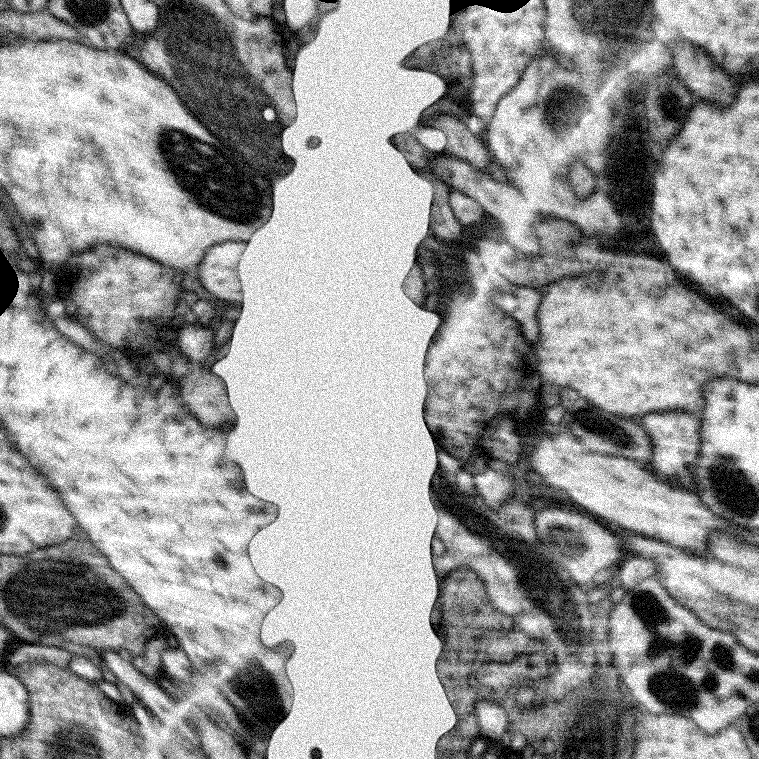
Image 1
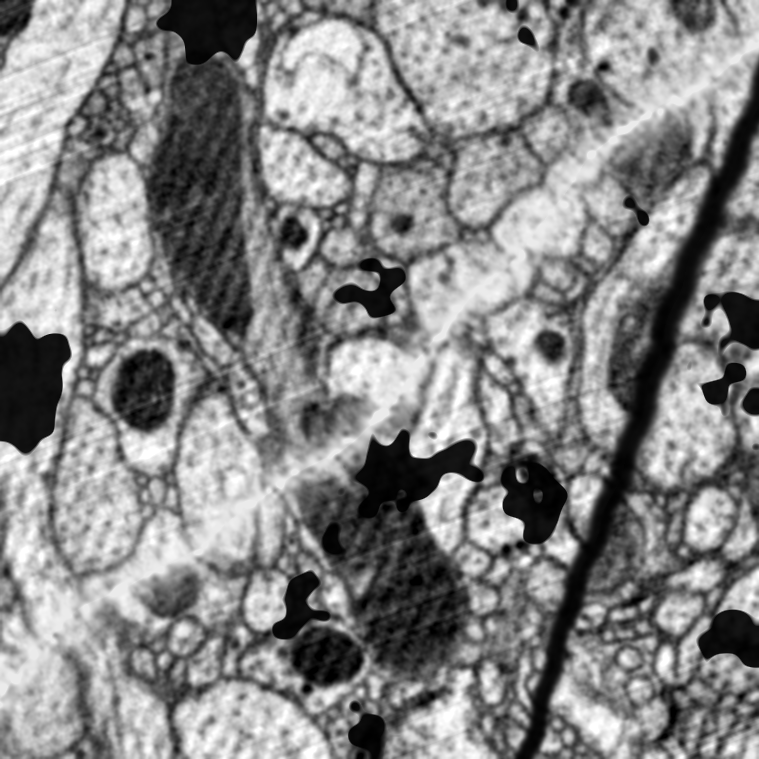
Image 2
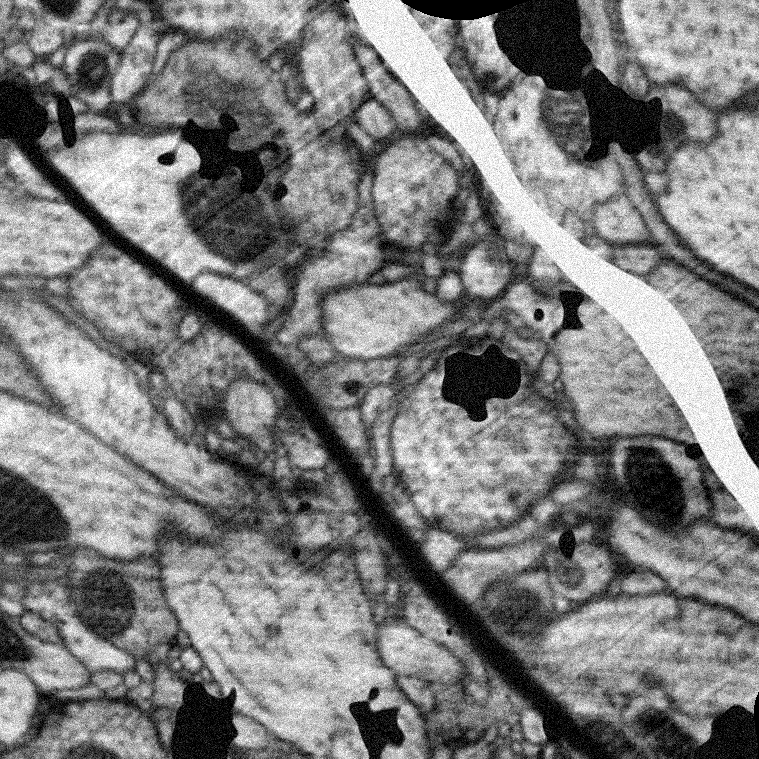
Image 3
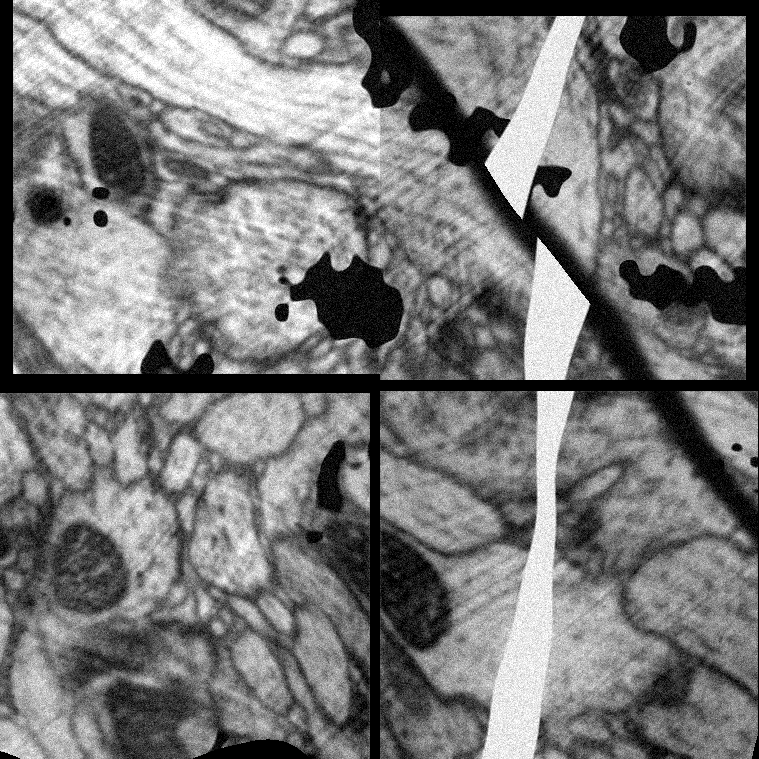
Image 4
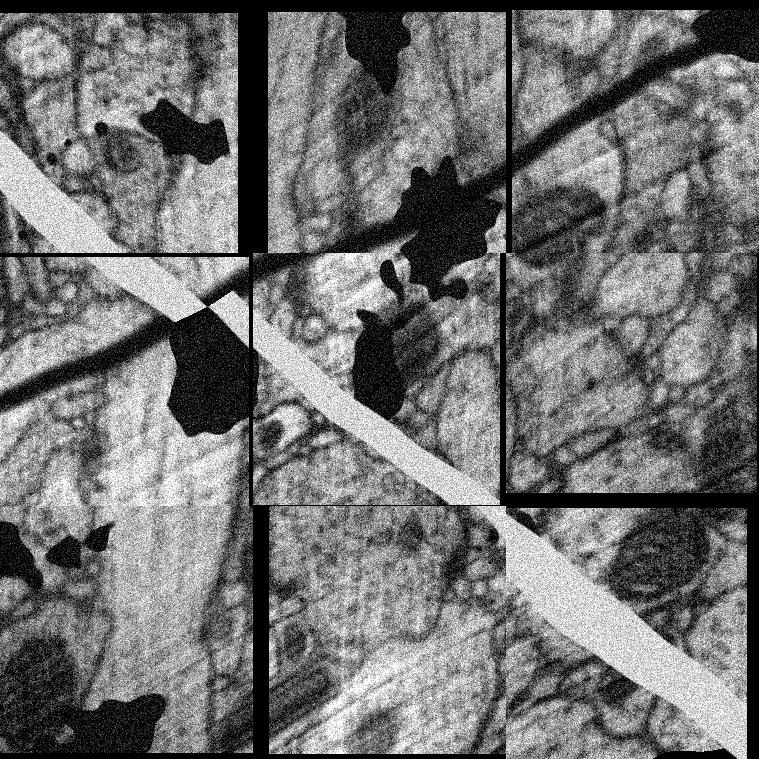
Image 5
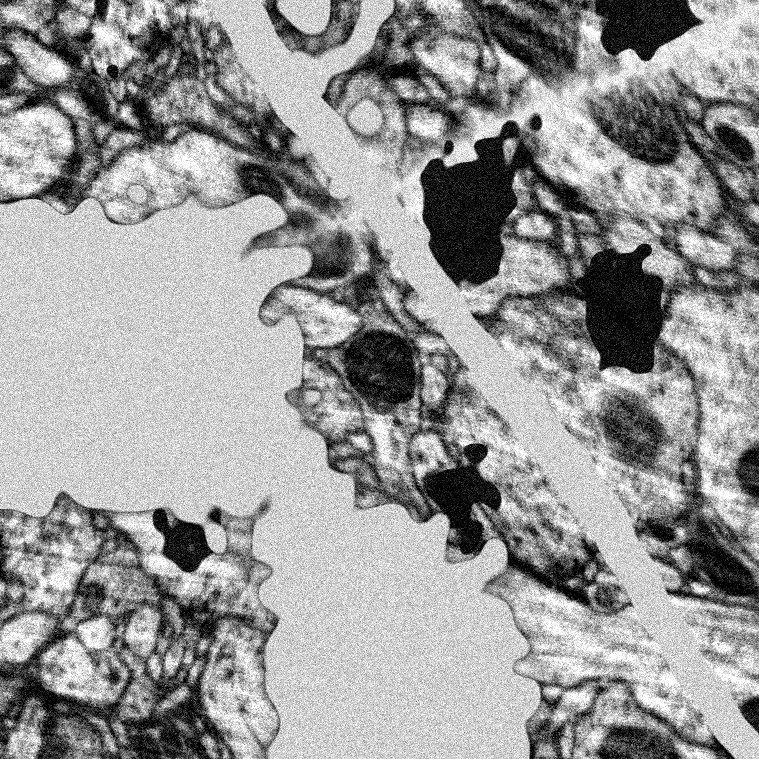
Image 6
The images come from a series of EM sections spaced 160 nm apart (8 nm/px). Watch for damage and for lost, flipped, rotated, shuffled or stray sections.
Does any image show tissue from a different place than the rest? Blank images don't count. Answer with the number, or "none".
2

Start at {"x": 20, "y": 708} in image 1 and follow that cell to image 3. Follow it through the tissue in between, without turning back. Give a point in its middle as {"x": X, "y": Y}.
{"x": 11, "y": 699}

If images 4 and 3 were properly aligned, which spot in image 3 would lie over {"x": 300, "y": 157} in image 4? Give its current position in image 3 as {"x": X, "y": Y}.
{"x": 495, "y": 576}

